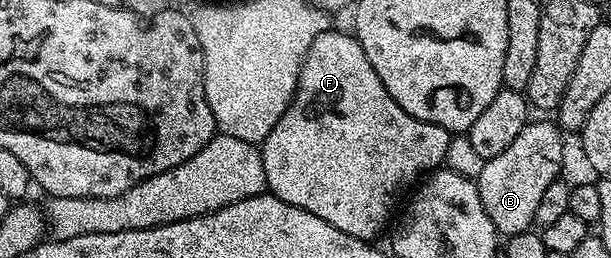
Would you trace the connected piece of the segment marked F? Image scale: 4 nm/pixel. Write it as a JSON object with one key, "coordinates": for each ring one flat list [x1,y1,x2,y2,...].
{"coordinates":[[331,29,312,41,300,69,294,100,276,121,272,133,262,140,260,150,269,194,288,205,316,213,320,221,328,221,340,233,374,241,389,221,390,210,402,190,413,188,423,176,445,164,451,138,451,132,443,127,420,121,396,105,388,89,384,89,384,81,372,69,372,61,368,61,360,41,353,34]]}

